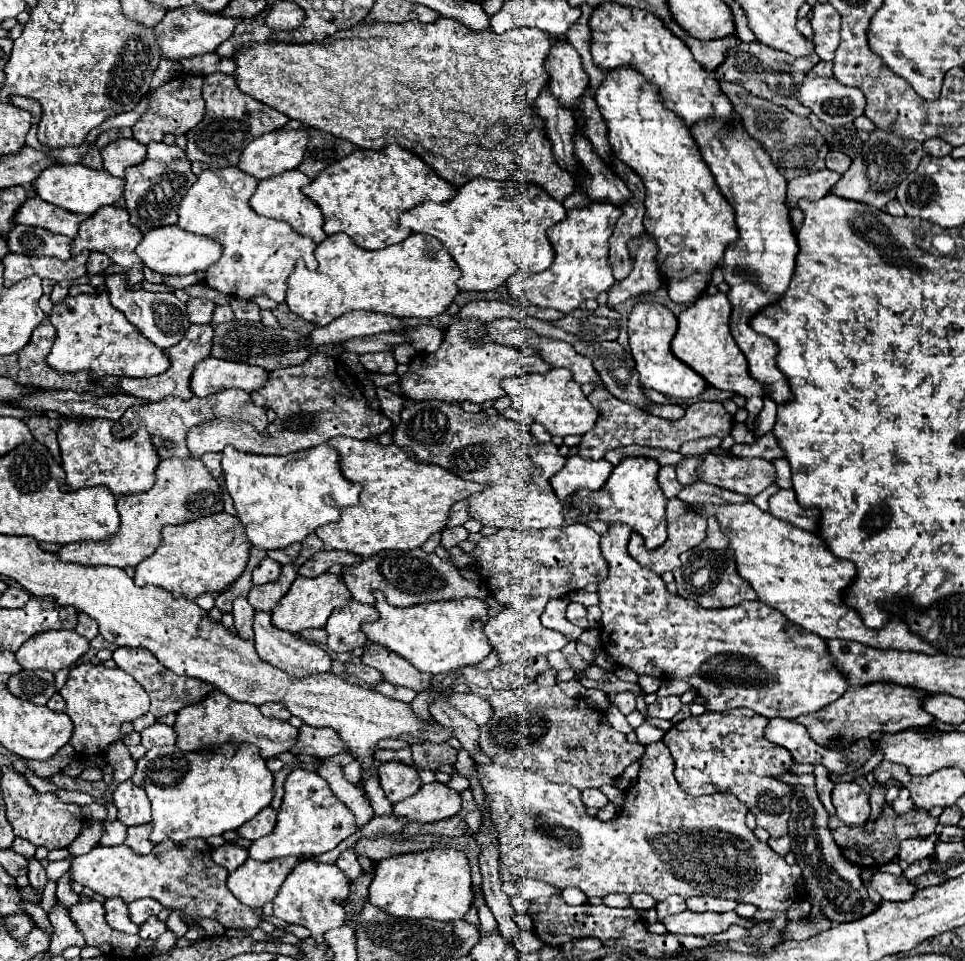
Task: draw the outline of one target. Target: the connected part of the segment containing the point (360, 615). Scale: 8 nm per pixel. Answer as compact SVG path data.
M350 600L348 606L332 612L328 618L328 648L334 652L352 652L364 646L366 634L362 632L362 624L374 620L378 620L378 610L374 606Z

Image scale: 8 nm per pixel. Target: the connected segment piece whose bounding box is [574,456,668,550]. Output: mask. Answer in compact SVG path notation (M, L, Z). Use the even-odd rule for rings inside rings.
M630 456L630 458L622 458L622 462L612 470L608 484L598 490L598 492L588 492L588 490L580 490L580 494L576 494L574 506L576 508L598 508L598 520L606 522L606 524L626 524L630 526L634 532L638 532L644 538L644 546L646 550L654 550L658 546L662 546L662 542L666 542L668 534L666 534L666 522L664 522L664 512L666 512L666 498L656 482L656 474L660 470L660 464L652 458L642 458L642 456ZM606 488L620 488L618 492L606 494Z

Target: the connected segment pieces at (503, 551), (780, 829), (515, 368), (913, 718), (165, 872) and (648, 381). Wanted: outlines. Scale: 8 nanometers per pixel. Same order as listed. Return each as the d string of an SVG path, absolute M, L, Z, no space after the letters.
M570 524L560 528L550 528L550 530L538 530L538 532L518 532L518 530L498 530L492 536L484 536L476 548L470 552L472 556L472 570L476 578L486 584L488 592L492 598L504 606L494 618L490 618L484 626L484 634L492 646L492 650L498 654L498 664L506 662L516 662L516 660L526 660L532 656L548 656L554 650L560 650L562 646L568 644L568 638L556 630L544 628L540 622L540 614L544 612L544 606L552 598L562 598L568 596L574 590L584 588L590 582L602 582L608 574L608 562L604 560L600 552L600 534L596 534L590 526L586 524Z
M736 708L722 714L706 710L700 716L690 716L674 724L662 738L674 758L674 776L686 794L714 794L734 792L734 796L748 806L756 816L758 826L770 832L772 838L786 834L790 814L792 786L782 782L780 776L794 764L790 752L764 738L768 718L754 714L754 710Z
M458 318L444 330L442 344L434 354L416 354L408 364L408 372L400 376L404 394L414 400L470 400L482 404L504 394L500 388L500 382L504 378L524 376L530 372L542 374L552 368L536 350L518 350L516 346L498 346L492 342L486 342L486 346L474 346L470 338L474 338L474 334L482 334L482 324L484 322L474 318Z
M876 682L868 686L854 686L844 692L842 698L838 698L834 704L826 706L824 710L818 710L808 716L800 716L798 722L802 722L810 736L822 744L832 748L832 738L840 736L844 742L854 742L864 736L870 736L872 732L902 732L908 728L916 726L928 726L934 722L934 716L930 716L924 708L922 702L930 694L926 690L918 688L906 688L898 684L886 684L886 682Z
M194 838L194 840L186 840L186 842L162 842L162 844L154 846L154 850L146 856L138 856L132 850L126 850L124 844L120 844L120 846L96 846L88 854L76 856L72 860L70 872L72 872L72 880L78 880L82 886L92 888L96 894L102 894L106 898L118 896L124 902L132 902L138 898L154 898L168 910L180 910L180 918L188 926L198 926L194 922L194 918L212 918L212 920L218 920L224 928L242 928L242 930L258 928L262 918L252 908L244 906L226 888L228 870L218 866L210 858L210 850L212 850L212 846L204 838Z
M636 304L636 308L630 312L628 320L628 336L630 336L630 352L636 362L636 370L640 374L640 382L646 388L654 388L662 392L668 398L682 398L682 400L694 400L706 390L706 382L690 370L690 366L678 362L670 350L670 342L676 334L678 320L676 316L660 306L660 304Z

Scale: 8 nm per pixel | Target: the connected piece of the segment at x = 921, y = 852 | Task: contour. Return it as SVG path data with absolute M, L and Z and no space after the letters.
M914 838L900 842L900 860L906 860L908 864L918 862L932 854L934 854L934 842L916 842Z

